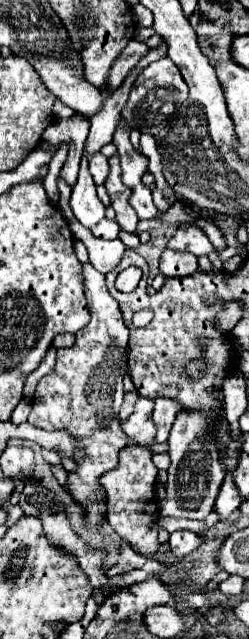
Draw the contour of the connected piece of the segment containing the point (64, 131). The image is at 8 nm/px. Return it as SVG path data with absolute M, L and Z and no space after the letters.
M75 115L69 119L57 119L55 125L51 125L47 133L43 133L43 139L47 139L49 145L59 145L63 141L71 145L67 163L63 165L63 171L61 171L61 175L65 177L69 185L75 185L75 177L79 173L79 161L81 161L87 135L89 135L89 121L83 121Z

